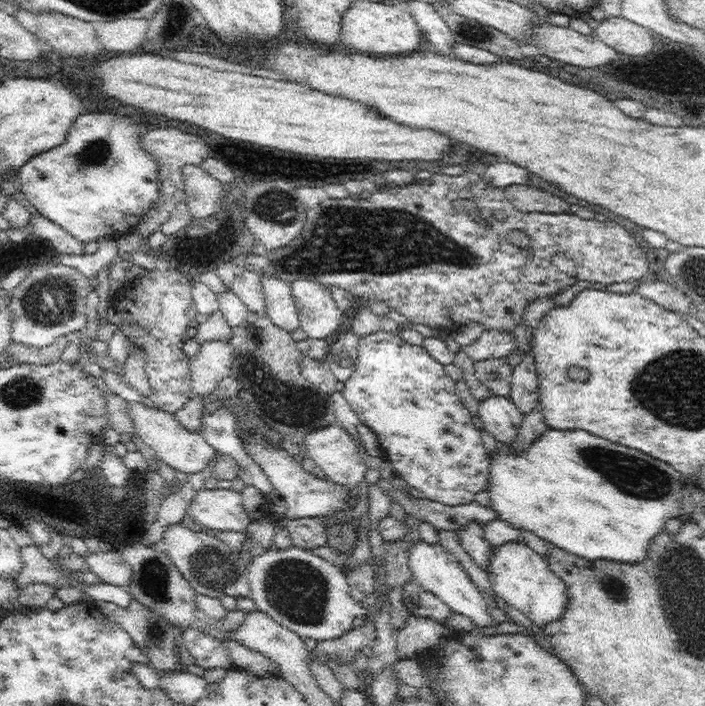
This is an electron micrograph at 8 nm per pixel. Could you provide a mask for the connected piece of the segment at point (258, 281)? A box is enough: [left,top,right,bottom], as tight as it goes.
[231,270,266,315]

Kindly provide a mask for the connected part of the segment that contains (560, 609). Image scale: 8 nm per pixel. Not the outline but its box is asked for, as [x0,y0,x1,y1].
[488,540,569,627]

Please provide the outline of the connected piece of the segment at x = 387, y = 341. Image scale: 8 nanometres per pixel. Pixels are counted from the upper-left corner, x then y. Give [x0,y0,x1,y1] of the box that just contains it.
[343,329,491,506]

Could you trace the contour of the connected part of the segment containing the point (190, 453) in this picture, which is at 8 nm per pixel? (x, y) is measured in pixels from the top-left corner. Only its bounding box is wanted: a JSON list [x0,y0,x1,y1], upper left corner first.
[127,401,215,474]

